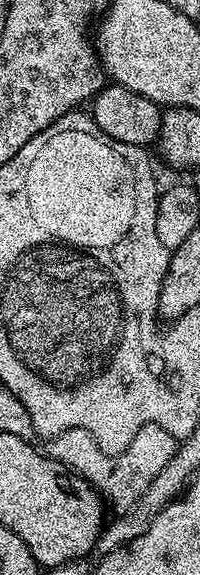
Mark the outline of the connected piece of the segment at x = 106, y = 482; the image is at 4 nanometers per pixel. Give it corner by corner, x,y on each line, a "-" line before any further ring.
148,424
136,432
136,440
128,444
124,452
108,456
96,444
96,440
84,428
68,428
68,432
60,432
51,438
42,438
40,449
52,460
64,464
68,469
75,470
84,480
88,480
90,485
108,500
108,506
114,512
121,512
132,508
140,496
144,496
144,488
156,480
160,473
160,468
172,460
172,456
178,450
179,439
174,438
164,428
156,424

